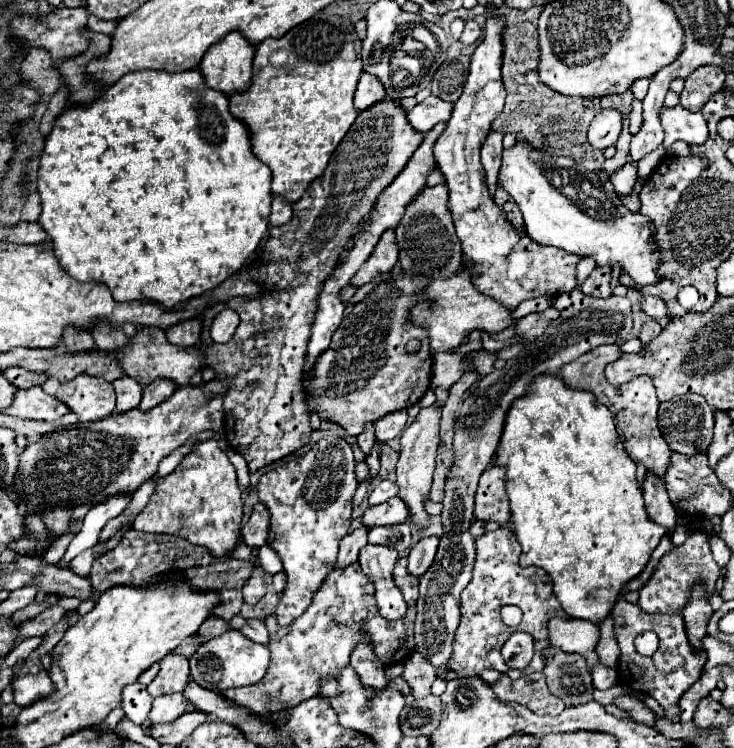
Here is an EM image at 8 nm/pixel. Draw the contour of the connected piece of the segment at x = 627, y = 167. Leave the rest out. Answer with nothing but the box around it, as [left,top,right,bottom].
[610,164,636,194]

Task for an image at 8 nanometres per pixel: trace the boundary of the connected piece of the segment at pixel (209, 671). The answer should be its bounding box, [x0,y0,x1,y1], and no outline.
[190,630,270,692]

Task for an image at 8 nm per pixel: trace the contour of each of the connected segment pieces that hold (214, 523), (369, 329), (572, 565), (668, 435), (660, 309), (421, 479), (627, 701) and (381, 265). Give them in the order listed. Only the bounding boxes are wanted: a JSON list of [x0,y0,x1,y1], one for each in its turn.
[[132,440,242,556],[306,272,432,436],[492,374,668,620],[658,394,714,454],[642,296,668,320],[398,406,440,528],[614,696,656,726],[350,232,398,288]]

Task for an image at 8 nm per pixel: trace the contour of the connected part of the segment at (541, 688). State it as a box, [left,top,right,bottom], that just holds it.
[492,672,566,716]

